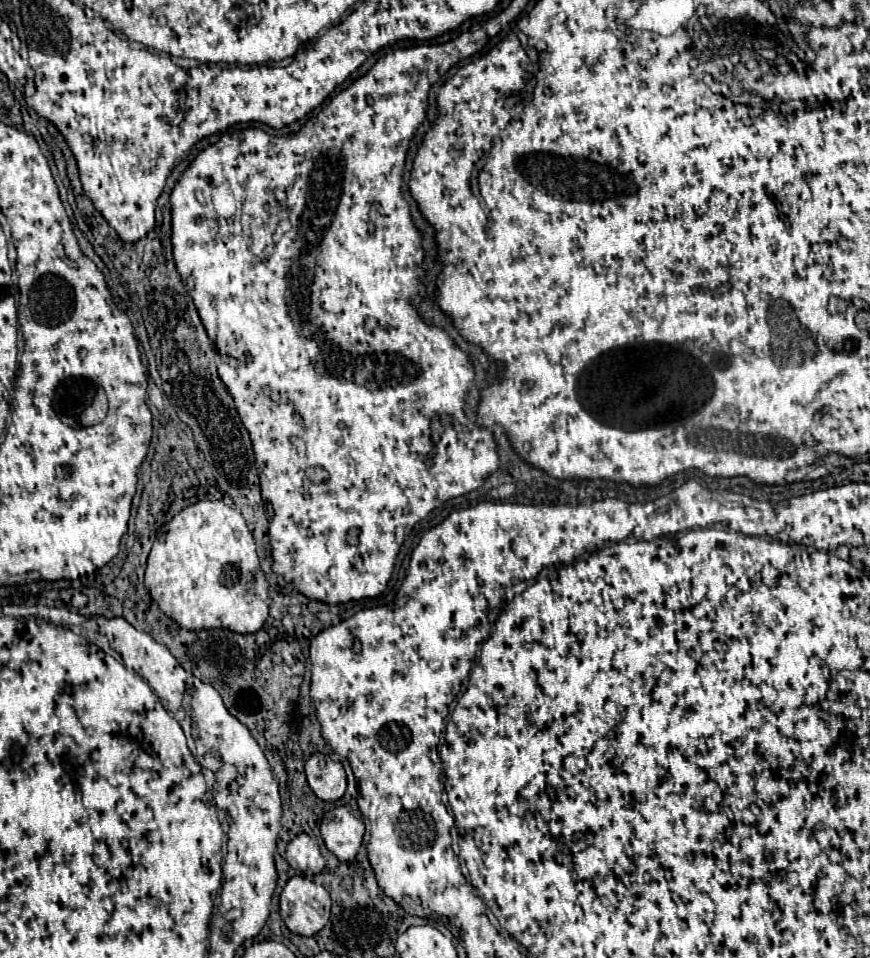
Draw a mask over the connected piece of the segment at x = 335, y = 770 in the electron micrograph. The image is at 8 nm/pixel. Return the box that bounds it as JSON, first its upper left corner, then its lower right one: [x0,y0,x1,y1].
[306,754,346,802]

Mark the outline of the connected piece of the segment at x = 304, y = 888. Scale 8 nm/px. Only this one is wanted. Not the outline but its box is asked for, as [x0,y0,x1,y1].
[280,876,330,936]

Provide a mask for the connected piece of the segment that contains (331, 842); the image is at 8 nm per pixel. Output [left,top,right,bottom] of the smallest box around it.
[320,806,364,862]

